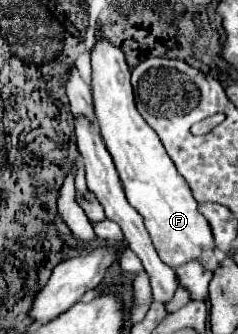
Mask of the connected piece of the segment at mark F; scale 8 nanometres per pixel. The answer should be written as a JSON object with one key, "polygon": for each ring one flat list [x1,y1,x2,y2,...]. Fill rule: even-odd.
{"polygon":[[99,23,93,25,93,35,95,35,95,45,91,49,91,65,93,65,95,117,103,141,123,181,127,201,145,219,145,227,161,261,165,261,173,269,177,269,187,261,199,261,207,271,215,273,221,267,221,255,217,257,217,247,209,221,199,213,199,203,195,201,187,181,177,173,157,133,139,115,135,107,133,87,129,81,131,71,125,63,123,51,119,47,113,47,99,33]]}

